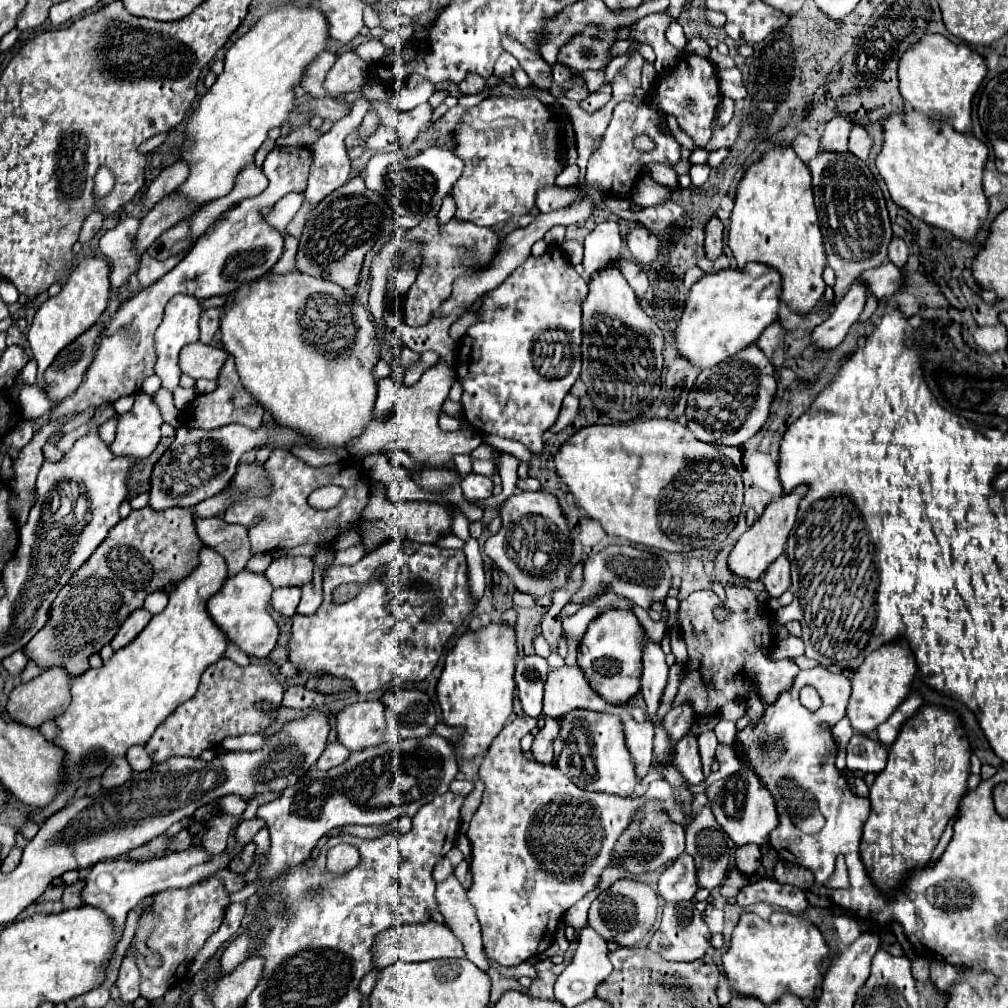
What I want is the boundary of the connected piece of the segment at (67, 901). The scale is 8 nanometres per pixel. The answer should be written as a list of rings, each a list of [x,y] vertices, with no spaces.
[[[78,880],[76,884],[70,884],[70,886],[66,886],[66,890],[64,890],[64,896],[62,896],[64,910],[70,910],[70,908],[80,908],[80,906],[84,906],[84,902],[82,902],[82,898],[80,898],[82,886],[86,886],[86,884],[84,884],[84,880]]]

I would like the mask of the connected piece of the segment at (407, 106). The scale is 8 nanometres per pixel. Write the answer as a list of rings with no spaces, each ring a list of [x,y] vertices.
[[[412,74],[396,92],[392,104],[396,110],[412,110],[422,102],[428,102],[432,94],[434,94],[434,84],[430,84],[426,78],[418,74]]]

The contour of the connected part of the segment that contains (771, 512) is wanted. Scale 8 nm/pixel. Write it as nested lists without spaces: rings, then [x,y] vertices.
[[[804,486],[796,488],[792,494],[782,494],[778,502],[768,504],[768,508],[764,510],[764,514],[760,516],[760,520],[756,520],[752,524],[752,528],[740,536],[740,540],[736,542],[736,546],[732,548],[732,552],[728,554],[728,570],[742,578],[742,580],[756,580],[764,574],[764,570],[784,552],[784,544],[788,538],[788,532],[794,526],[796,520],[796,510],[798,510],[798,502],[802,498],[802,494],[806,492]]]

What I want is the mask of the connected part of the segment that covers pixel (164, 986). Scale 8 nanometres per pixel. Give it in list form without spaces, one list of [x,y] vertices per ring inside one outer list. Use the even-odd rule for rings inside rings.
[[[212,878],[210,882],[196,884],[184,890],[166,890],[154,894],[152,904],[148,904],[140,912],[140,918],[144,912],[158,914],[158,922],[148,934],[146,944],[150,944],[156,952],[162,954],[164,964],[162,968],[148,968],[144,956],[140,952],[134,952],[134,960],[140,970],[140,996],[144,996],[146,1000],[160,1000],[170,986],[174,986],[180,978],[186,976],[188,966],[196,952],[204,946],[208,936],[212,936],[220,928],[228,904],[230,898],[220,878]]]

